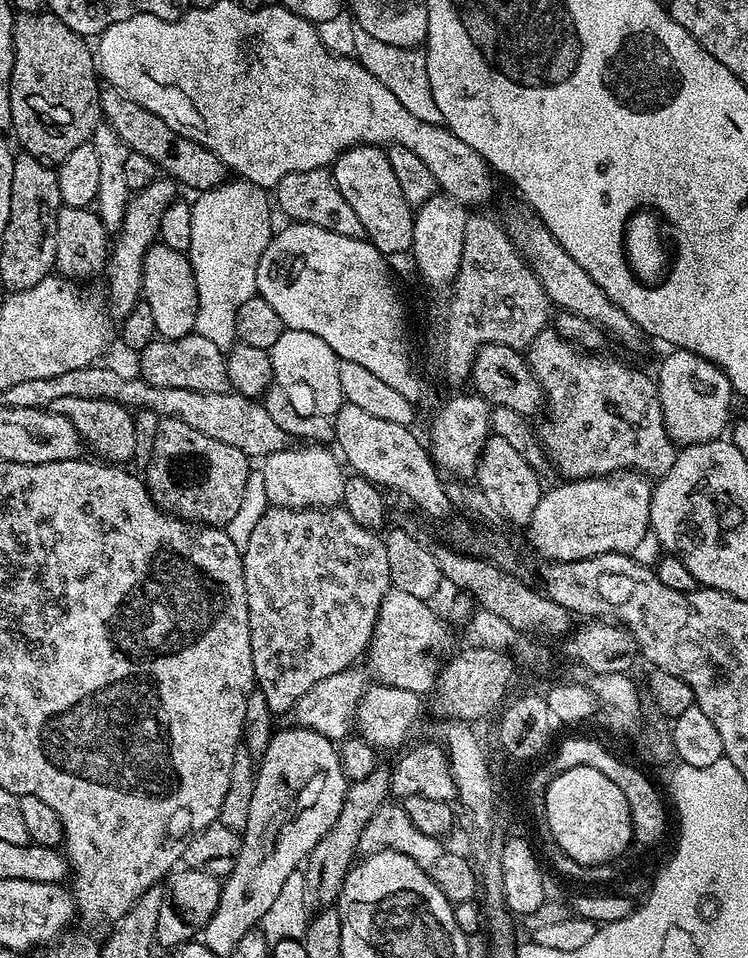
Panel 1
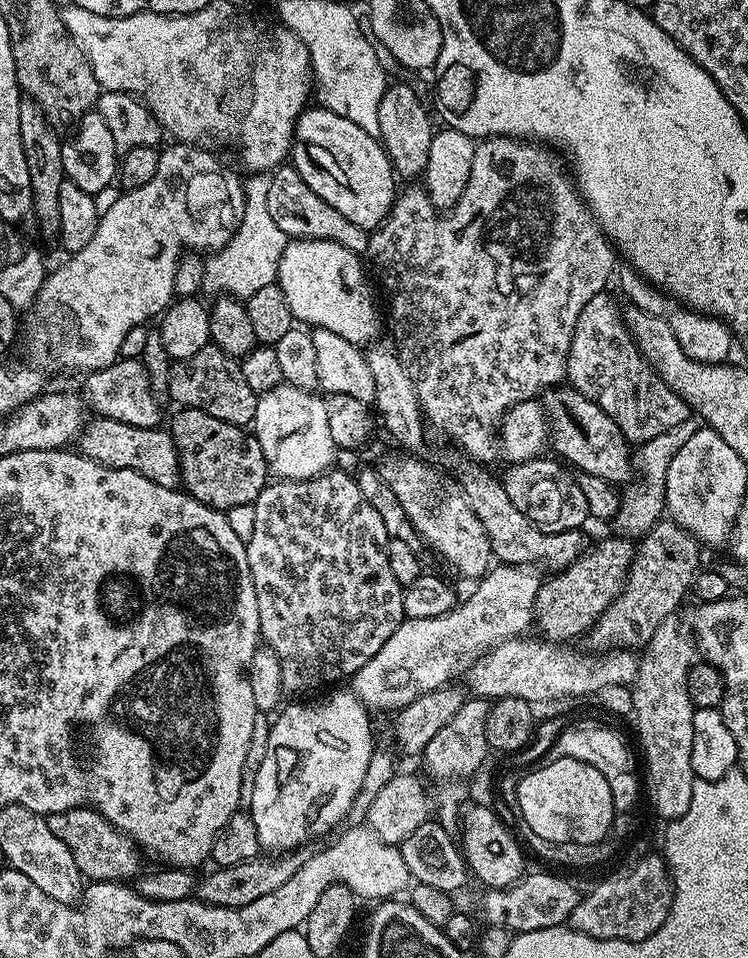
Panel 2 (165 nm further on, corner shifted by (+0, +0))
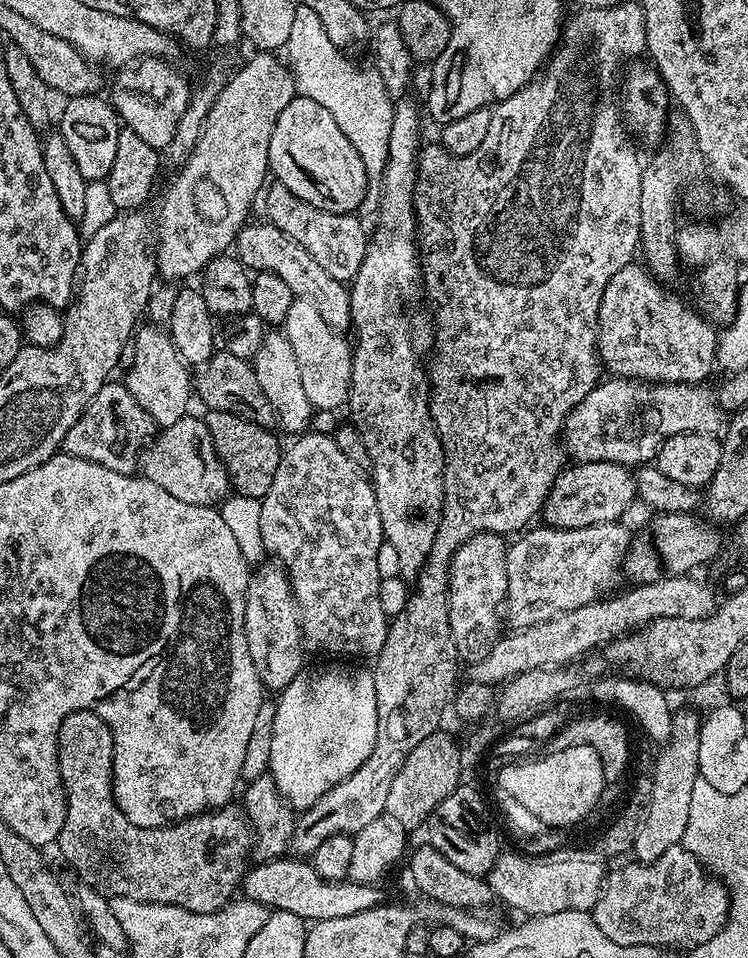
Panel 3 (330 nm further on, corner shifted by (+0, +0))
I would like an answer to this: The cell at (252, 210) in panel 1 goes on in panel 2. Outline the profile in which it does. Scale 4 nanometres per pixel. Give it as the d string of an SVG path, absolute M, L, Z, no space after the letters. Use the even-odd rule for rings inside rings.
M253 173L245 179L244 208L240 227L227 246L217 249L205 259L203 291L210 293L210 296L233 295L237 299L247 300L258 290L262 290L263 286L275 283L278 262L281 260L288 237L275 225L274 218L267 209L269 190L269 173Z

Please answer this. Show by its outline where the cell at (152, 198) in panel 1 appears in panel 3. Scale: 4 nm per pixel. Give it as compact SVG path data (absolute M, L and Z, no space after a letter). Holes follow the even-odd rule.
M257 51L256 56L252 56L236 73L229 75L224 81L224 88L218 94L218 98L214 102L214 106L210 110L210 114L206 118L204 123L204 129L202 134L198 138L198 142L194 146L194 150L189 154L184 160L183 164L180 165L178 171L175 173L176 176L168 185L164 188L164 197L160 200L160 217L154 220L154 236L158 243L155 245L154 251L156 253L156 266L159 275L163 277L165 281L168 282L179 282L178 280L184 280L187 276L194 277L197 274L203 272L204 267L211 260L221 254L227 253L229 249L233 247L236 243L236 235L240 232L240 229L244 227L245 224L249 223L250 216L248 216L248 211L253 210L255 205L255 196L258 194L259 188L262 184L269 179L270 169L268 166L268 155L270 154L270 134L274 134L274 126L278 122L278 114L282 114L282 110L286 110L286 106L292 97L297 95L295 79L292 77L292 71L289 65L285 63L279 55L273 54L271 52L261 52Z

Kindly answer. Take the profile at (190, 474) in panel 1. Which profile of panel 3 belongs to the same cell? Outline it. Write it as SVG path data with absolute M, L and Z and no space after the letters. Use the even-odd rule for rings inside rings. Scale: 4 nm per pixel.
M209 411L207 415L203 421L210 430L218 458L228 472L231 487L241 496L263 500L266 490L270 490L270 482L274 482L274 470L278 470L282 451L275 431L258 426L238 414Z

